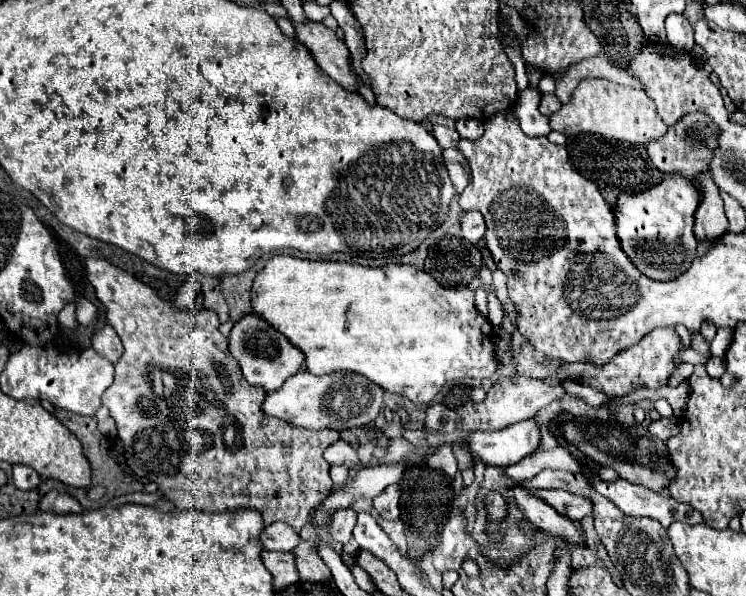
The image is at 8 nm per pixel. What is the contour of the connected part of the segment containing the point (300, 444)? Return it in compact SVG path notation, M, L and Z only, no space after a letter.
M86 259L86 271L88 271L88 281L94 285L98 299L106 305L106 313L108 313L108 321L110 325L116 329L118 337L124 343L124 355L118 361L116 373L114 373L114 383L104 391L104 405L108 407L110 415L116 421L118 427L118 435L124 441L124 455L126 455L126 463L128 467L142 479L148 481L156 481L160 491L164 493L166 499L174 501L178 509L198 509L198 511L240 511L240 509L254 509L264 517L264 523L278 523L284 521L290 527L294 527L296 531L300 531L302 527L306 527L310 523L310 515L314 515L316 507L322 505L322 499L326 499L326 495L330 495L332 491L332 481L328 475L330 465L324 461L322 453L326 451L326 447L330 447L330 443L338 441L340 435L334 429L318 429L318 431L310 431L310 429L300 429L300 427L290 427L290 423L282 421L282 419L274 419L270 415L266 415L262 411L262 403L266 399L266 391L262 391L262 387L254 387L250 383L246 383L246 379L242 377L242 371L238 367L238 363L234 361L234 357L228 351L228 339L220 333L220 321L218 315L214 311L202 309L197 313L187 311L178 311L176 307L170 307L168 301L160 299L158 291L148 287L146 283L134 279L130 273L118 269L116 265L104 261L104 259Z

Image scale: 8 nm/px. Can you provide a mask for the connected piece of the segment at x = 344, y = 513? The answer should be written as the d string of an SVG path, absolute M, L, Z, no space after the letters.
M352 507L336 511L334 513L334 521L332 521L334 539L340 541L340 543L348 543L348 539L352 537L354 525L356 525L356 511Z

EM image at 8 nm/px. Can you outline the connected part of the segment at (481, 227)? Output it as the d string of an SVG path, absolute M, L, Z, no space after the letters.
M468 211L462 217L462 235L464 235L464 239L478 245L482 241L484 233L486 233L486 223L482 219L482 213L480 211Z

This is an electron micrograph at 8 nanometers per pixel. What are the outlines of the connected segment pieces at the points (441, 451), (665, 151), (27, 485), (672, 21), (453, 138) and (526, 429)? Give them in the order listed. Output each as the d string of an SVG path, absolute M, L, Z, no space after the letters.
M440 443L436 447L432 447L434 451L430 455L426 455L426 465L432 469L442 469L446 475L454 477L458 471L456 459L454 459L454 451L450 447L450 443Z
M692 113L680 119L676 125L668 129L668 133L656 141L650 141L647 146L647 154L662 173L672 173L672 175L694 175L698 171L708 171L708 157L710 151L716 149L718 141L718 127L706 119L702 113Z
M14 465L12 479L14 479L14 485L24 491L36 489L40 483L40 475L32 467L26 467L26 465Z
M672 13L666 17L666 33L668 33L668 41L676 47L676 49L684 49L684 51L692 51L694 45L694 29L688 23L688 19L684 15Z
M434 125L432 133L434 133L434 137L438 139L438 143L440 143L442 149L458 149L458 141L460 141L458 131L448 129L448 127L444 127L444 125Z
M534 419L518 421L502 431L482 433L476 431L466 441L466 449L474 453L474 459L482 459L486 465L508 467L534 453L538 447L538 425Z

